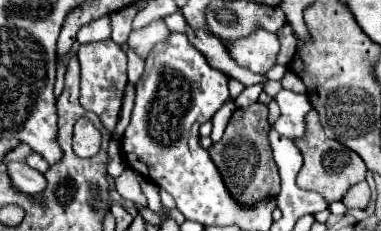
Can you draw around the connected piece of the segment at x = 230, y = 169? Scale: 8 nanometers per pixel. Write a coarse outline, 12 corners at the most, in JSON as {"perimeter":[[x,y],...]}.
{"perimeter":[[268,107],[236,109],[208,149],[244,207],[280,193]]}

